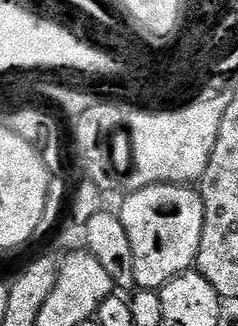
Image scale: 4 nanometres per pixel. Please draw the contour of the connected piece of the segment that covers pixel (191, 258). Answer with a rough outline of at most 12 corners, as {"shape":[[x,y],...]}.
{"shape":[[188,183],[134,188],[119,207],[135,285],[196,265],[205,207]]}

